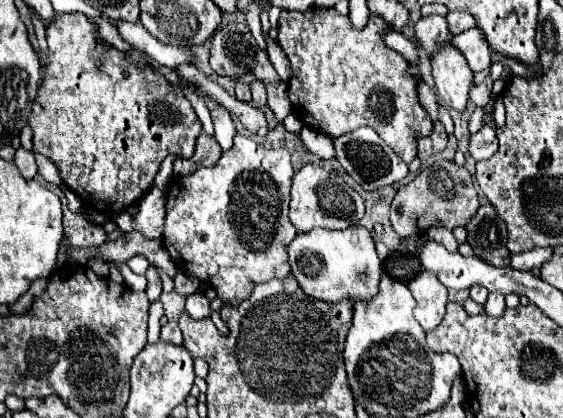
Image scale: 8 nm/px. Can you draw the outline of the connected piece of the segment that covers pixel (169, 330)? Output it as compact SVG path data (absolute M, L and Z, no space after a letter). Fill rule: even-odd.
M170 320L165 326L162 326L160 339L162 341L170 341L171 343L175 343L175 345L181 345L183 337L178 322Z

